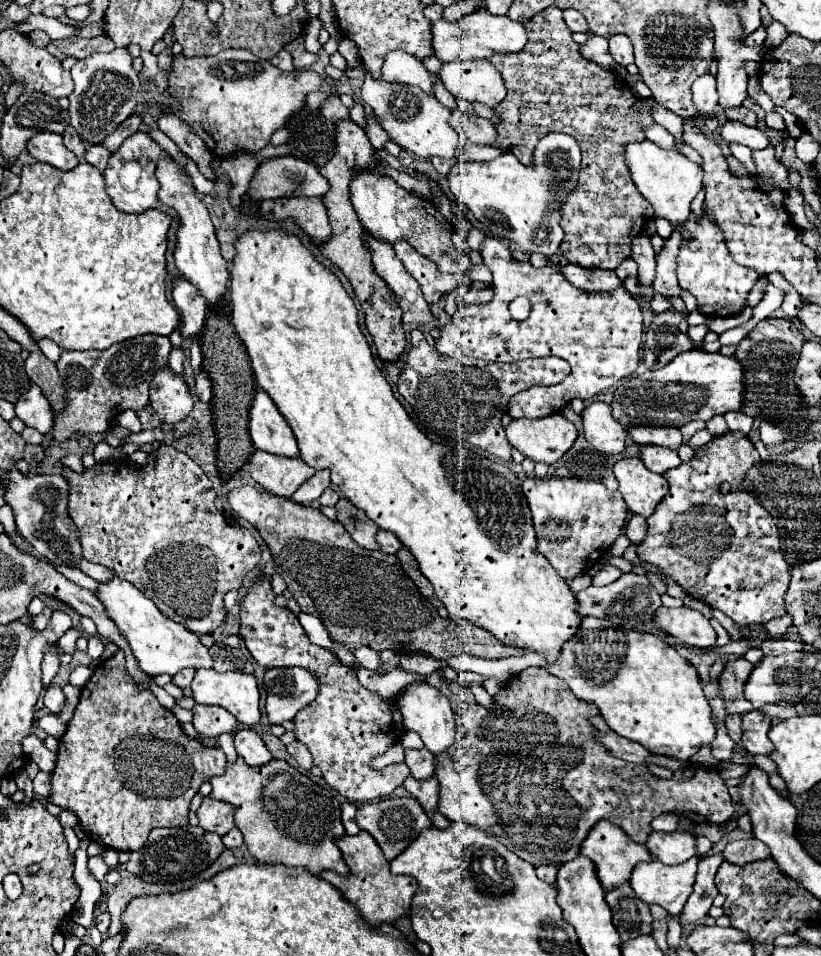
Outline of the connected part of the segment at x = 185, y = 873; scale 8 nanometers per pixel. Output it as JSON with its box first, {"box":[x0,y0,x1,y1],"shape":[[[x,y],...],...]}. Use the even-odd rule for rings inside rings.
{"box":[125,825,225,883],"shape":[[[187,825],[179,829],[153,829],[149,833],[149,841],[145,843],[145,847],[131,853],[131,859],[127,861],[125,869],[147,883],[169,883],[171,879],[173,883],[177,883],[207,869],[221,855],[223,849],[225,845],[221,837],[201,827]]]}

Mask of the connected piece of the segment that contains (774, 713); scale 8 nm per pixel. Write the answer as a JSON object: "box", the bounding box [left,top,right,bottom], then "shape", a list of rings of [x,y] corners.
{"box":[757,703,795,719],"shape":[[[767,703],[767,705],[763,705],[761,709],[757,709],[759,713],[763,713],[763,715],[767,715],[767,717],[779,717],[779,719],[787,719],[787,717],[795,717],[795,707],[793,705],[773,705],[773,703]]]}

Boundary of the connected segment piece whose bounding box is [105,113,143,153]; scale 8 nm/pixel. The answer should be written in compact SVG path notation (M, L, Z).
M133 113L131 117L127 117L109 137L105 137L105 147L111 149L111 153L117 151L117 147L119 147L129 135L133 135L135 131L139 131L141 123L143 123L143 113Z

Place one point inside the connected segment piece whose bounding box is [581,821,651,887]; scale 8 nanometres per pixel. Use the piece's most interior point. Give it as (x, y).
(614, 855)

